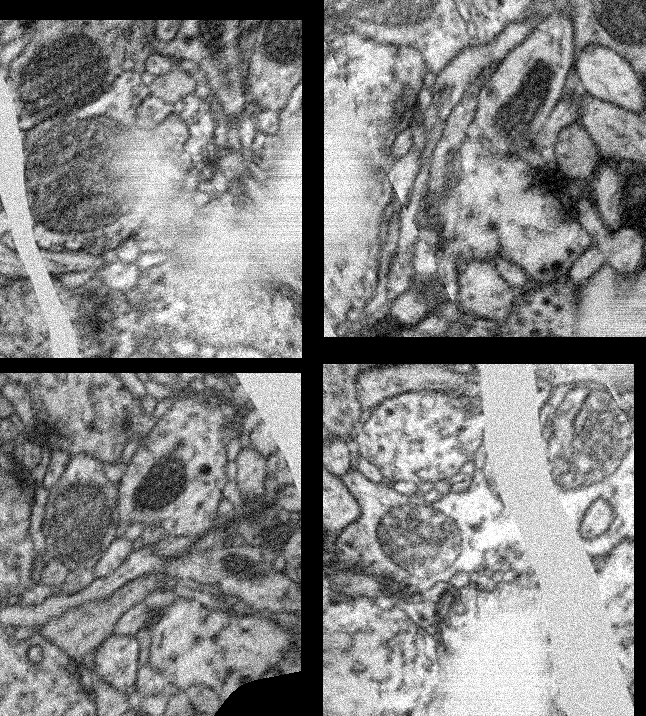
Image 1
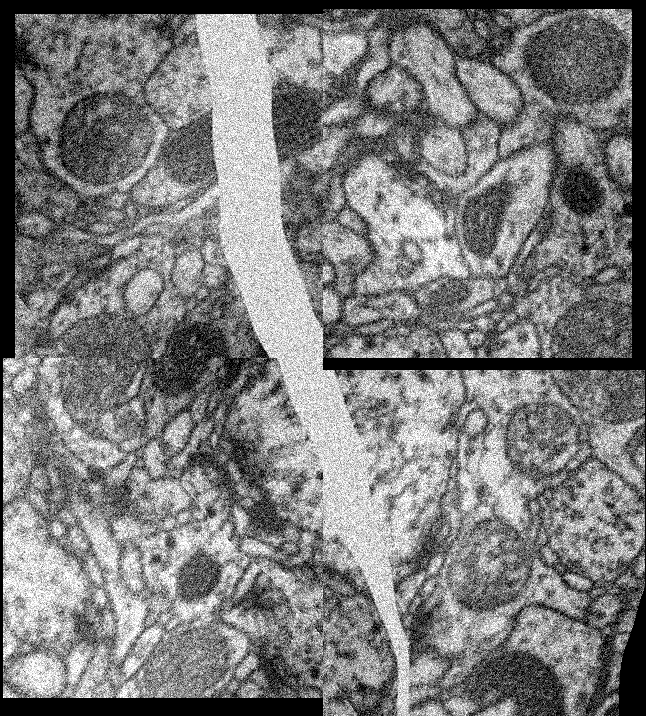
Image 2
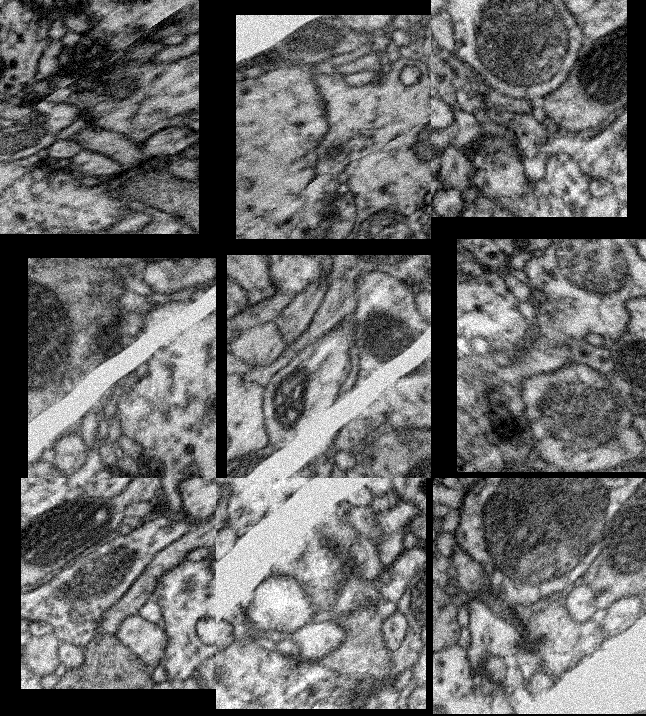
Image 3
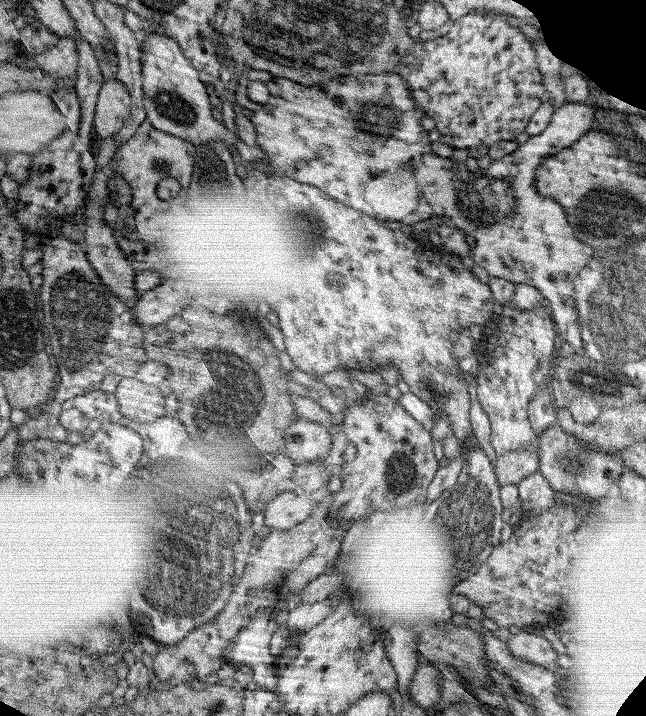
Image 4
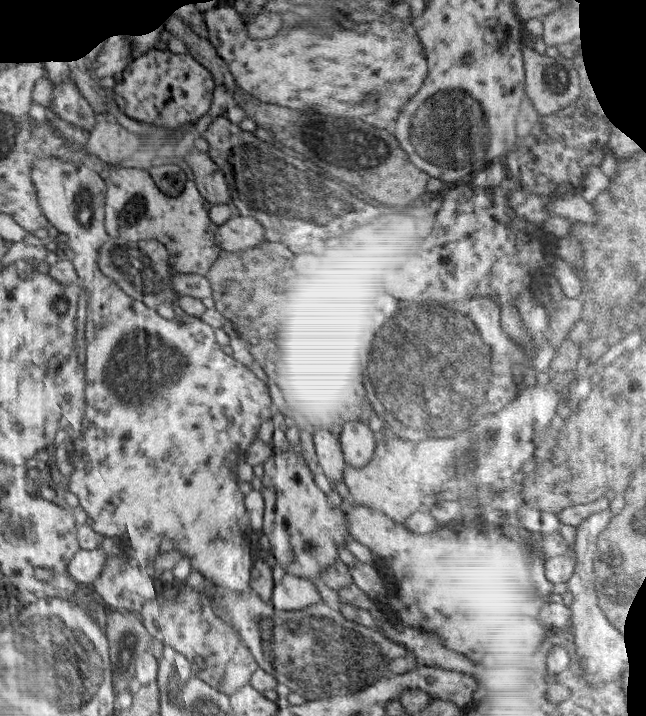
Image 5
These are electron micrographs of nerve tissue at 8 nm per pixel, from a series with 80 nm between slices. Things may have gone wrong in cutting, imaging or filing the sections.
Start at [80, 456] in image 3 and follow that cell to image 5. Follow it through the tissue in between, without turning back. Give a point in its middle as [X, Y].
[329, 456]

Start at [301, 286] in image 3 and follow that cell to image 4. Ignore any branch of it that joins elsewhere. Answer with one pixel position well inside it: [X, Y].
[62, 61]

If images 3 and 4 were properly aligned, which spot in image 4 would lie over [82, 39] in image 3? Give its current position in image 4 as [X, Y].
[409, 378]

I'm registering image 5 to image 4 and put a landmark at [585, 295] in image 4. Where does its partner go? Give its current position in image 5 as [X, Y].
[61, 616]

